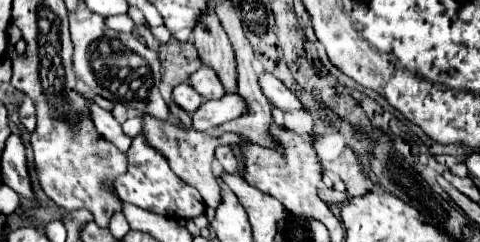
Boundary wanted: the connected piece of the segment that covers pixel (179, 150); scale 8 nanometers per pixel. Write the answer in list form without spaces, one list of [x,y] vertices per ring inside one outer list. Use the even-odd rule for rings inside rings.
[[[144,118],[144,128],[142,128],[142,136],[150,142],[152,148],[160,150],[160,154],[168,160],[170,168],[174,170],[176,176],[180,176],[186,184],[192,184],[194,188],[200,190],[206,206],[210,208],[216,208],[220,204],[220,185],[219,180],[214,176],[211,169],[211,163],[213,161],[214,152],[216,146],[220,144],[232,144],[232,146],[240,146],[240,136],[236,134],[226,134],[222,138],[210,138],[210,132],[196,132],[192,128],[188,130],[180,130],[178,126],[172,126],[170,122],[156,122],[156,118]],[[190,174],[190,176],[186,176]]]

